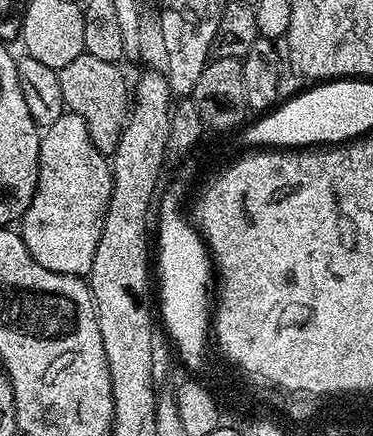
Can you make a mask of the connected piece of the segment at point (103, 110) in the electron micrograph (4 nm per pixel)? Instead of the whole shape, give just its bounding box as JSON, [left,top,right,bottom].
[57,54,131,157]

